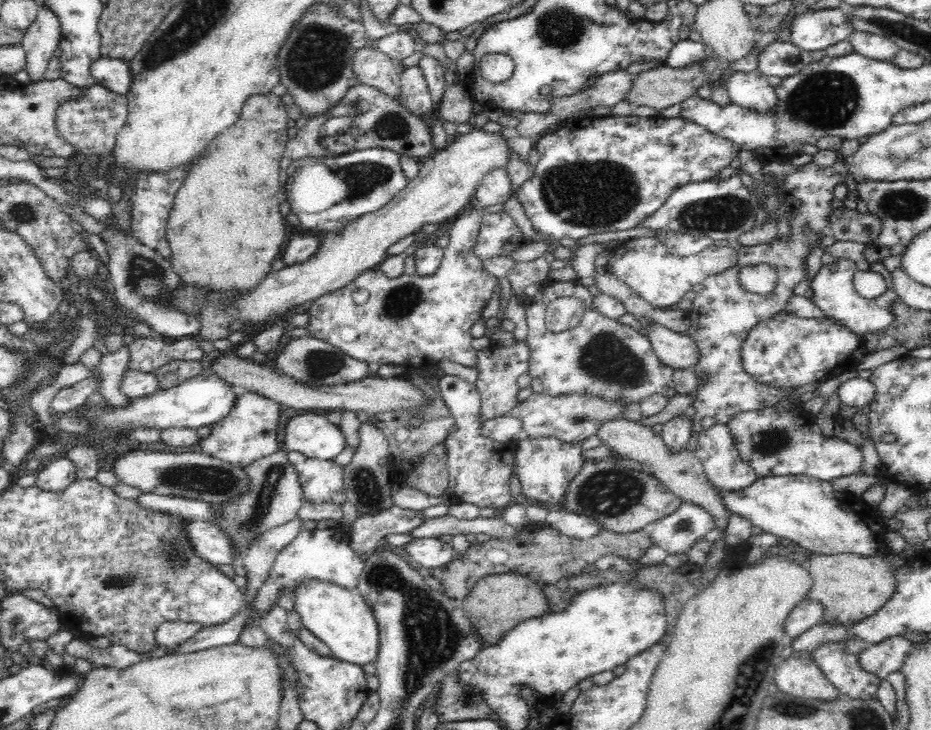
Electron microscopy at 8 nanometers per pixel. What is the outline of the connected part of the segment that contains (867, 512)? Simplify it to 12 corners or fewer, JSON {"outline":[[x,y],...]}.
{"outline":[[803,474],[721,492],[812,553],[885,557],[890,522]]}

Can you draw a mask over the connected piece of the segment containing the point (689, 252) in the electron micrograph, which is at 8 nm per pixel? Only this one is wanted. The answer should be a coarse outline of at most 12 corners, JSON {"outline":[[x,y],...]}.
{"outline":[[654,230],[671,255],[688,257],[711,247],[714,239]]}

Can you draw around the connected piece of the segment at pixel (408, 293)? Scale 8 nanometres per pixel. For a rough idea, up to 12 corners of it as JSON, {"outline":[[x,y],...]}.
{"outline":[[490,170],[433,275],[380,268],[316,298],[310,337],[368,364],[474,368],[498,278],[474,252],[511,196]]}

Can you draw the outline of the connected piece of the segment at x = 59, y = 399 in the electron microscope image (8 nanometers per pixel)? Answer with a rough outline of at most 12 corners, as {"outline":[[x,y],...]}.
{"outline":[[90,376],[60,389],[51,400],[52,413],[82,406],[99,390],[102,376]]}

